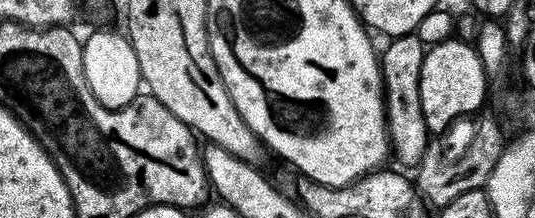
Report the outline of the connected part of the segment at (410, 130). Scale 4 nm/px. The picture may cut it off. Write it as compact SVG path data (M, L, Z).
M416 35L398 36L390 39L390 43L379 56L381 66L381 79L383 84L383 99L385 101L385 122L387 125L387 134L391 141L392 155L397 155L405 164L417 166L426 154L426 149L430 147L431 133L425 127L423 110L421 109L421 99L416 83L409 84L405 79L409 76L409 68L420 70L423 66L423 58L427 51Z

